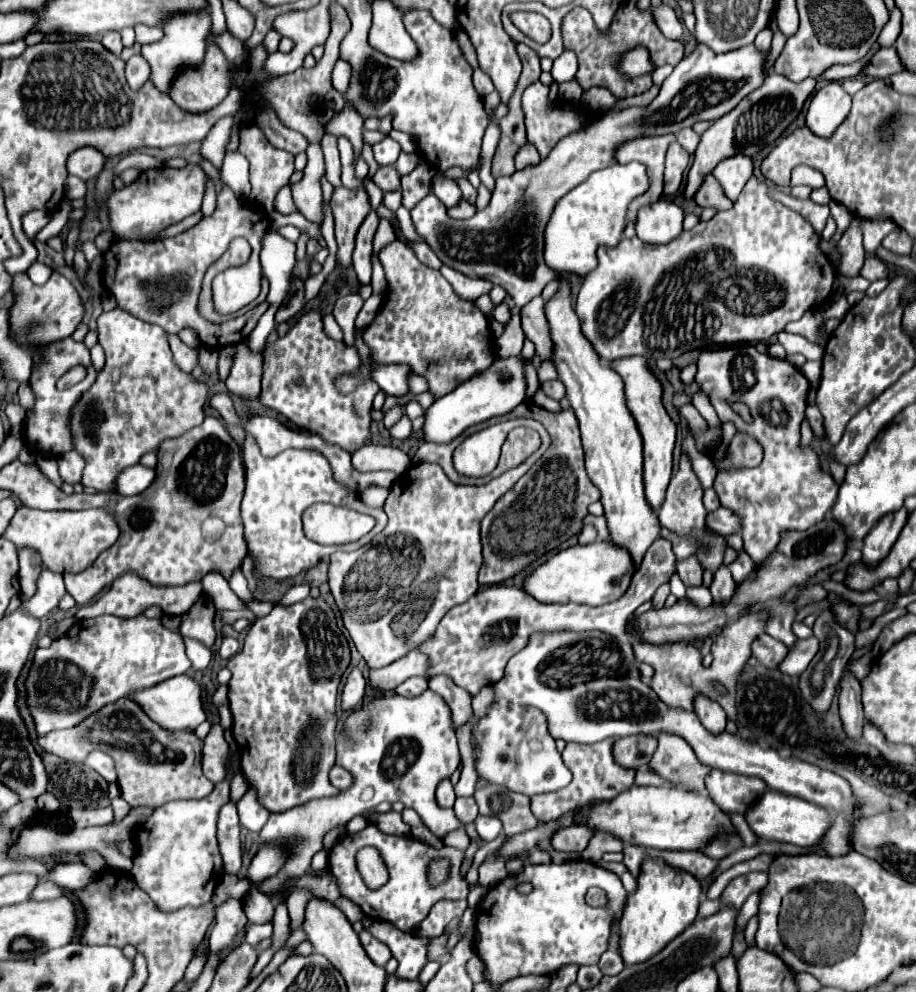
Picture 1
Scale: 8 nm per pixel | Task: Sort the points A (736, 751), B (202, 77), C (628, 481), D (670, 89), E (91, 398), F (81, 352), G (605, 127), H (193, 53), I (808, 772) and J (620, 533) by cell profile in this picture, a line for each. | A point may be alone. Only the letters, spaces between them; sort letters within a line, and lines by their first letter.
A I
B
C J
D G
E
F
H

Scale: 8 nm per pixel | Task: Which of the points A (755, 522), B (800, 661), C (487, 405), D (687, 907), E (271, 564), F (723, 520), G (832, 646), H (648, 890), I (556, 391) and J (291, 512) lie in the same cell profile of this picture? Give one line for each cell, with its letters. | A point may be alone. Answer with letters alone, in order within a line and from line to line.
A
B
C
D H
E J
F
G
I

